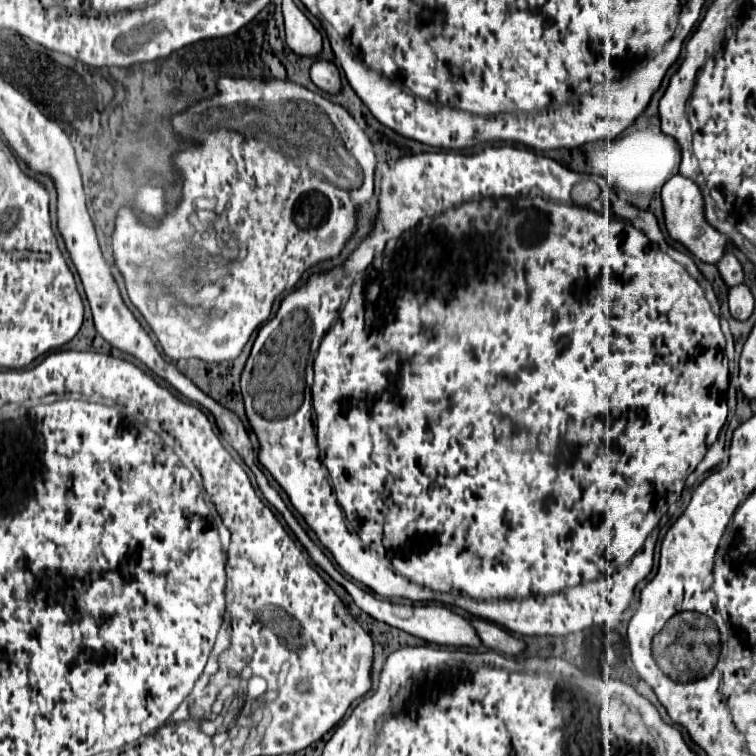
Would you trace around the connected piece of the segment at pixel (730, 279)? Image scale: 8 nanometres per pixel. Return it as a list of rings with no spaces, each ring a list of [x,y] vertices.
[[[730,252],[724,254],[724,258],[722,258],[720,264],[718,264],[718,270],[720,270],[720,276],[722,276],[722,280],[726,282],[728,288],[738,286],[738,284],[744,282],[742,266],[740,266],[740,262],[736,260],[736,256],[732,256]]]

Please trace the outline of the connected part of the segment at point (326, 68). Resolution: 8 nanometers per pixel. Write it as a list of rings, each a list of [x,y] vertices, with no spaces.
[[[316,60],[310,68],[310,78],[326,94],[340,94],[340,90],[342,90],[340,74],[332,62]]]

